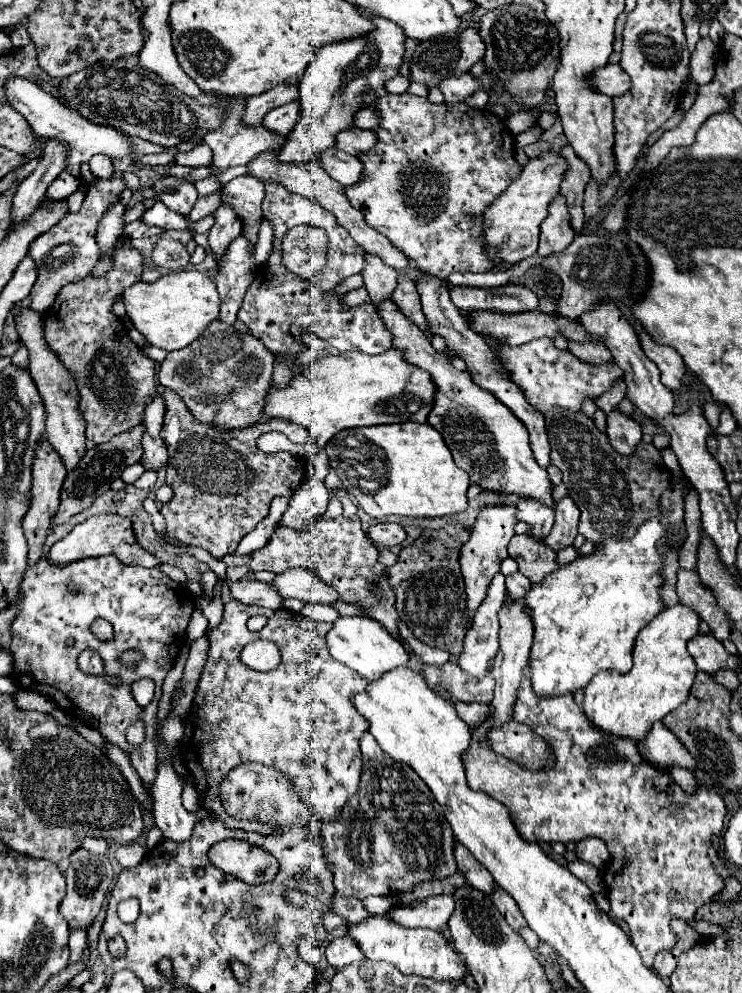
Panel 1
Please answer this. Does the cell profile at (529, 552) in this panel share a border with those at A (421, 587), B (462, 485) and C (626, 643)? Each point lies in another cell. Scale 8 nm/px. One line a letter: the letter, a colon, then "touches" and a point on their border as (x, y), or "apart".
A: apart
B: apart
C: touches (546, 575)

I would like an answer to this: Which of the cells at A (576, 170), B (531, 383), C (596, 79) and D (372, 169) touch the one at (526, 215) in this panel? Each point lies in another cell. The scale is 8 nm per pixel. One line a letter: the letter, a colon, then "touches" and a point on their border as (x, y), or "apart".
A: touches (564, 171)
B: apart
C: apart
D: touches (482, 221)

